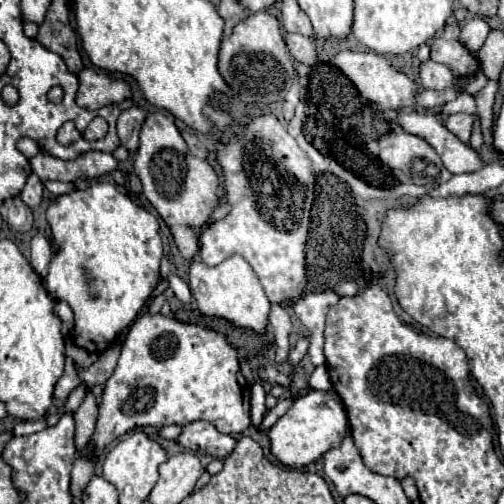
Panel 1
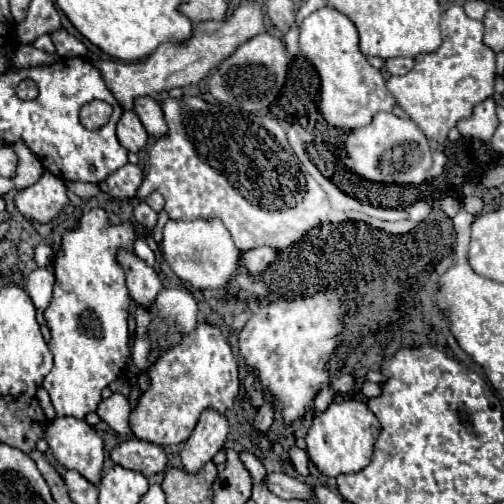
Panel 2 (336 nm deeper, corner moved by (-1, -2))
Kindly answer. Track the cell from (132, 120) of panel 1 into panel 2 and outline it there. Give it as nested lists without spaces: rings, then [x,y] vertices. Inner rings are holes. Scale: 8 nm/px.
[[[124,112],[122,118],[118,120],[118,126],[116,126],[116,134],[118,134],[118,140],[120,144],[130,150],[130,152],[138,152],[146,146],[148,142],[148,134],[142,126],[142,122],[138,120],[138,116],[134,112]]]

